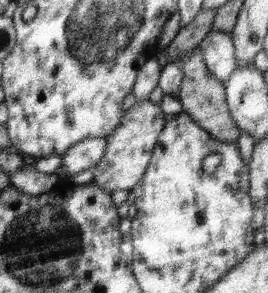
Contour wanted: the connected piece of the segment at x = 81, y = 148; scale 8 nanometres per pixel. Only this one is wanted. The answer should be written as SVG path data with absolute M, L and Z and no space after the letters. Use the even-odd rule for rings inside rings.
M87 137L69 147L65 155L61 156L66 178L95 167L105 153L105 147L107 147L105 137Z

